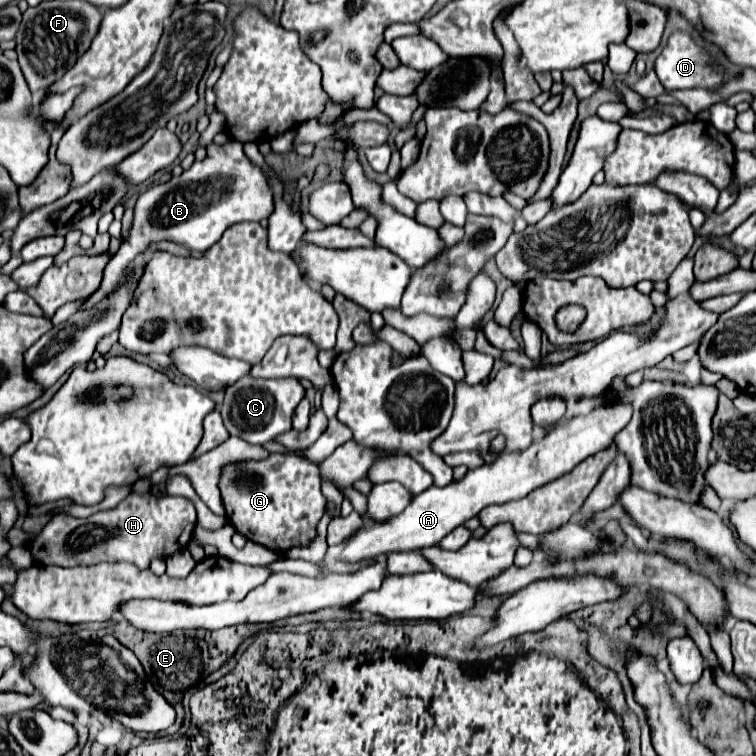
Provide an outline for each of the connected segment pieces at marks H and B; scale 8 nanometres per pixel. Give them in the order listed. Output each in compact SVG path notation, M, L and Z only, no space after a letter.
M130 493L116 509L100 511L88 519L74 519L56 515L26 547L34 563L58 567L90 567L98 563L132 563L138 569L148 569L152 557L168 557L182 549L192 539L196 527L196 507L182 495L154 497L152 493L140 497Z
M240 141L210 145L204 161L194 161L192 167L182 175L172 177L168 183L156 185L148 197L154 203L134 207L134 221L128 237L122 241L120 249L106 265L100 289L80 305L80 311L94 309L100 301L108 299L110 293L124 287L134 275L136 255L148 257L152 243L172 241L186 247L188 251L204 253L230 225L242 221L262 221L274 209L272 191L266 183L266 177L256 165L246 159Z

